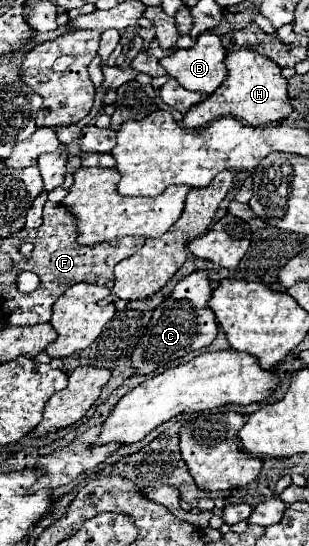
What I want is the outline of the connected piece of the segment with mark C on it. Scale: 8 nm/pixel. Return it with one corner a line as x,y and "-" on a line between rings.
195,271
175,285
171,297
167,297
153,311
153,317
147,325
147,333
141,337
139,345
135,347
135,351
131,355
133,367
137,369
137,373
151,375
165,363
181,359
181,357
213,343
213,339
217,337
217,331
219,331
219,323
217,323
215,313
207,305
211,293
213,293
213,287
211,287
211,279
209,279
207,271

